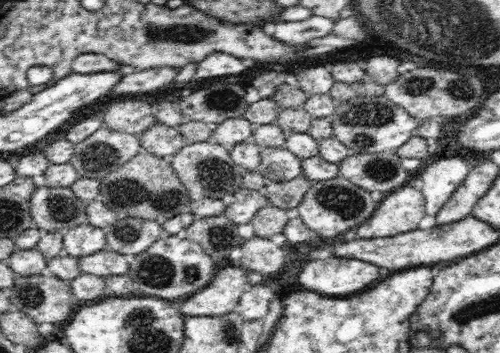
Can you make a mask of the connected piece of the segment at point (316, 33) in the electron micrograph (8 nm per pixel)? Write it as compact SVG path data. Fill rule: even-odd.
M313 16L304 21L298 22L279 22L273 26L263 26L262 30L269 37L298 46L307 45L313 38L323 38L333 32L335 20L323 16Z

